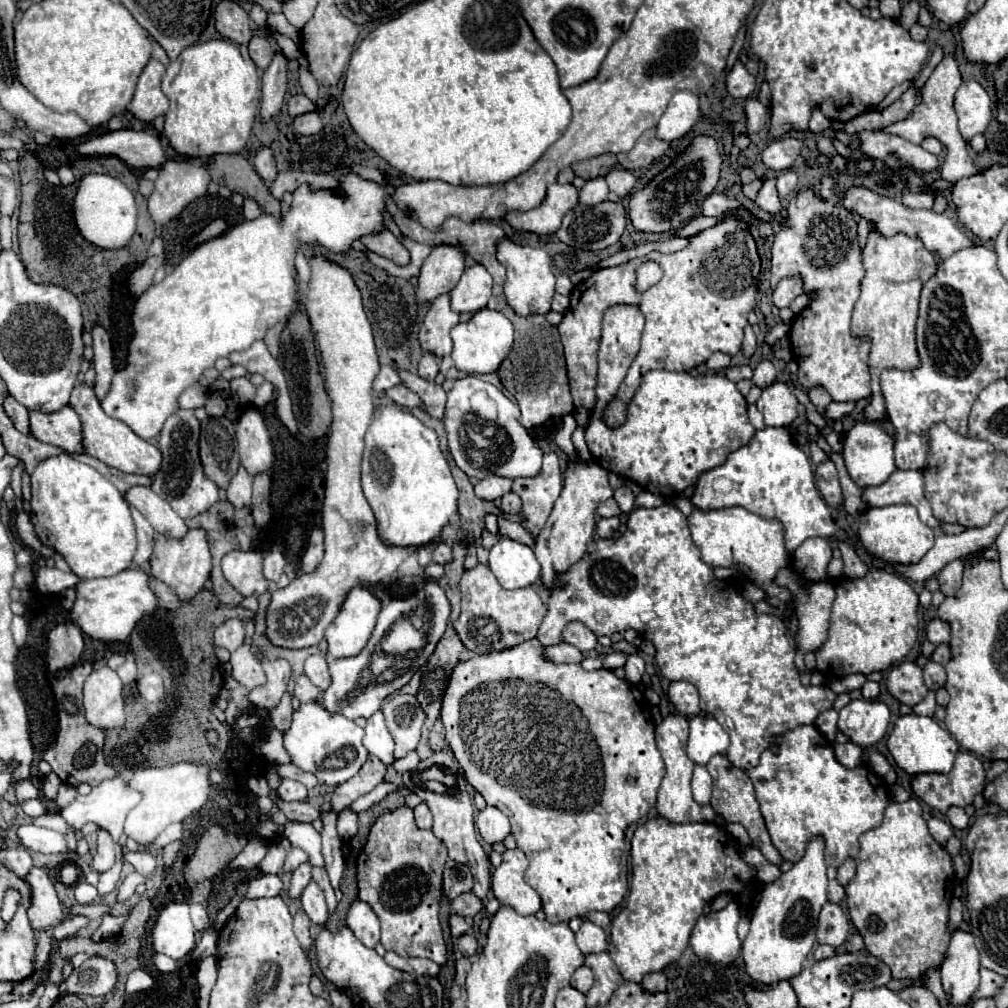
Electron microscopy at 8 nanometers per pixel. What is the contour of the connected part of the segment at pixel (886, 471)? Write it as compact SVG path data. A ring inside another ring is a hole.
M857 422L843 440L843 460L851 480L857 486L879 486L883 484L895 470L893 458L893 438L877 424L877 422Z

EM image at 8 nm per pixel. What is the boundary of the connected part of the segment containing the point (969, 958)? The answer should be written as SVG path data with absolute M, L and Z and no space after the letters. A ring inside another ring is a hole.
M957 930L949 944L945 964L941 966L943 988L953 1006L967 1006L971 1002L979 988L979 968L979 952L973 936Z

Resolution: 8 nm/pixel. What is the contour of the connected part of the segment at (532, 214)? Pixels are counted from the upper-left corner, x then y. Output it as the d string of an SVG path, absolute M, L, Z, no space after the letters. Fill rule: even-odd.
M553 182L547 188L547 196L541 202L541 206L519 212L511 210L505 220L511 228L521 232L533 232L533 234L553 234L561 226L561 218L565 212L575 208L579 202L579 190L573 184L559 184Z

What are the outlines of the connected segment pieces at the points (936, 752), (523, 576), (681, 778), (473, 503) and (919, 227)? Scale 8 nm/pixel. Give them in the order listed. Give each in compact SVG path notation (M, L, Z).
M907 714L899 716L887 736L887 750L891 752L895 764L905 770L907 774L923 774L923 772L949 772L955 760L955 754L959 752L959 746L955 738L935 720L927 716Z
M501 538L489 552L489 568L507 590L531 586L539 578L539 562L533 550L521 542Z
M669 714L661 724L657 724L655 740L657 740L657 748L663 756L663 762L667 766L667 772L663 776L663 782L661 782L659 794L657 794L657 812L659 812L659 816L663 816L675 824L713 822L713 818L715 818L713 808L711 806L699 806L691 796L691 776L693 776L695 764L685 754L687 734L689 734L689 720L681 714Z
M461 472L461 482L457 482L459 488L459 520L447 524L441 530L441 542L453 544L453 540L469 540L479 538L485 528L485 516L495 514L499 516L501 510L493 502L485 502L473 494L473 486L465 472Z
M851 188L847 192L841 194L843 196L843 206L849 210L855 210L857 214L865 216L869 220L871 226L877 226L877 230L883 236L891 236L897 232L905 232L907 236L919 236L923 240L923 244L937 252L943 260L949 258L953 252L959 252L961 248L973 248L979 246L967 232L963 232L957 222L953 222L949 216L945 214L935 214L931 210L911 210L905 204L901 204L899 200L891 198L891 196L883 196L865 188Z

